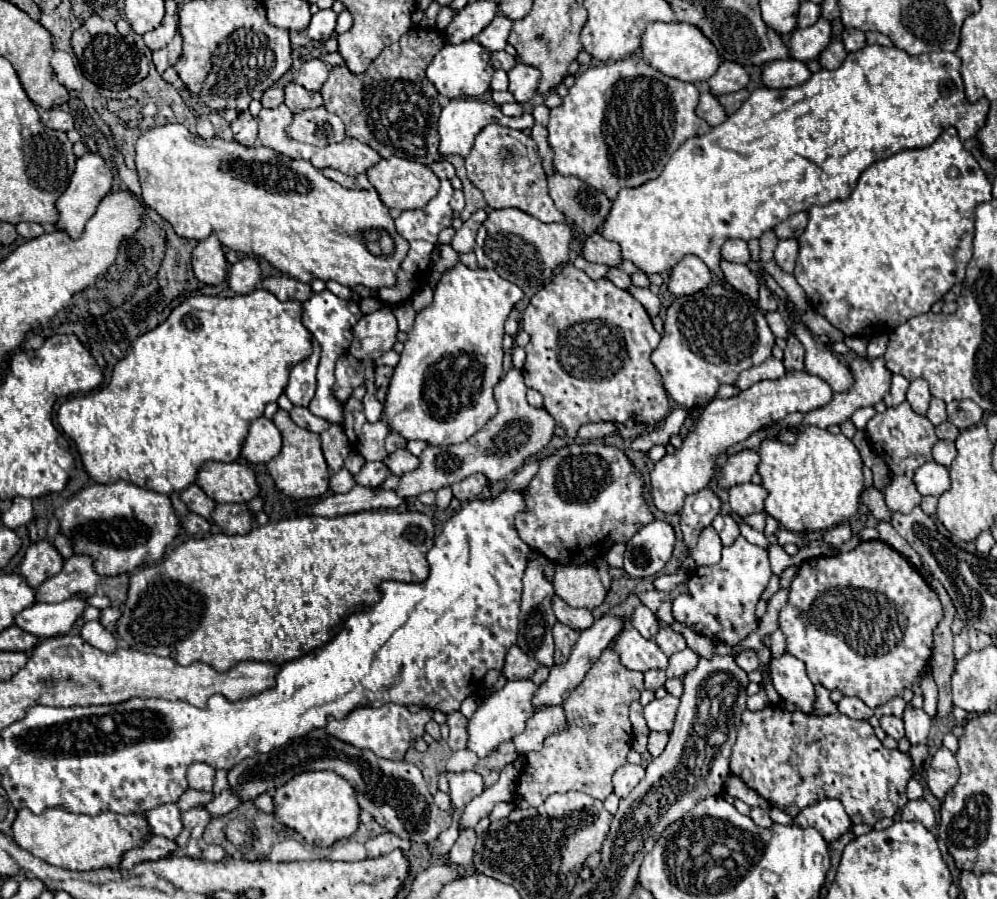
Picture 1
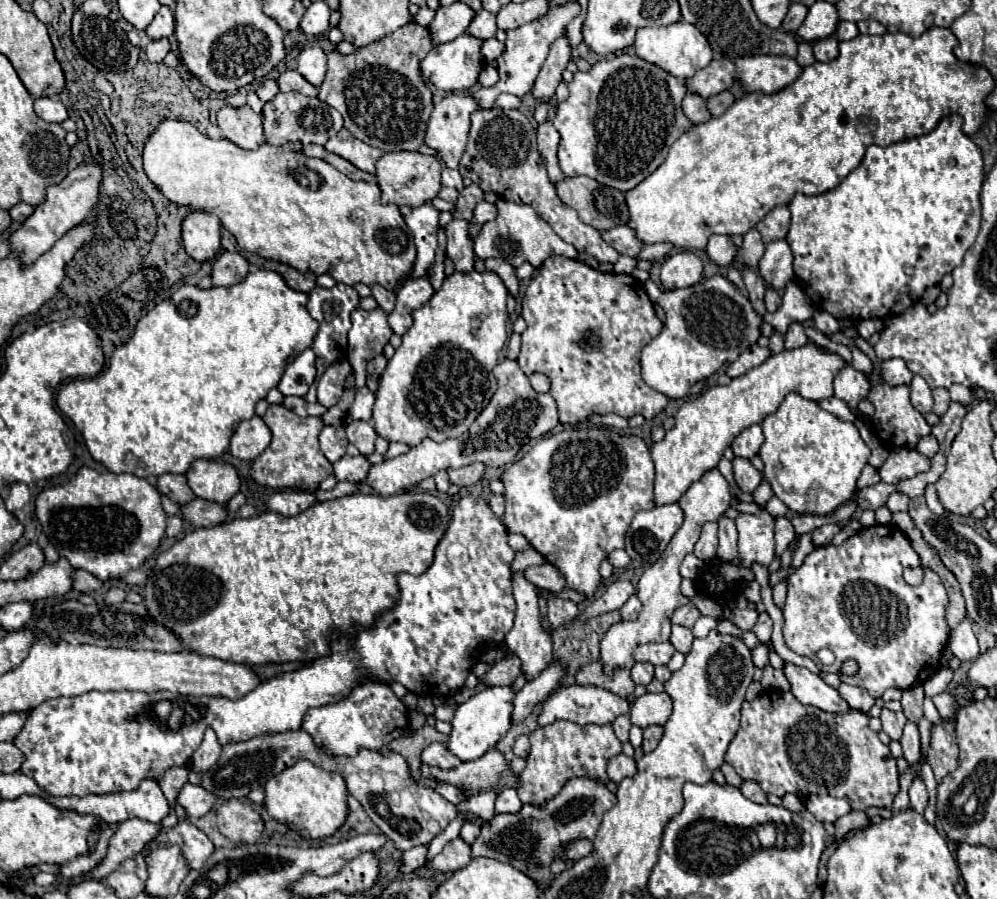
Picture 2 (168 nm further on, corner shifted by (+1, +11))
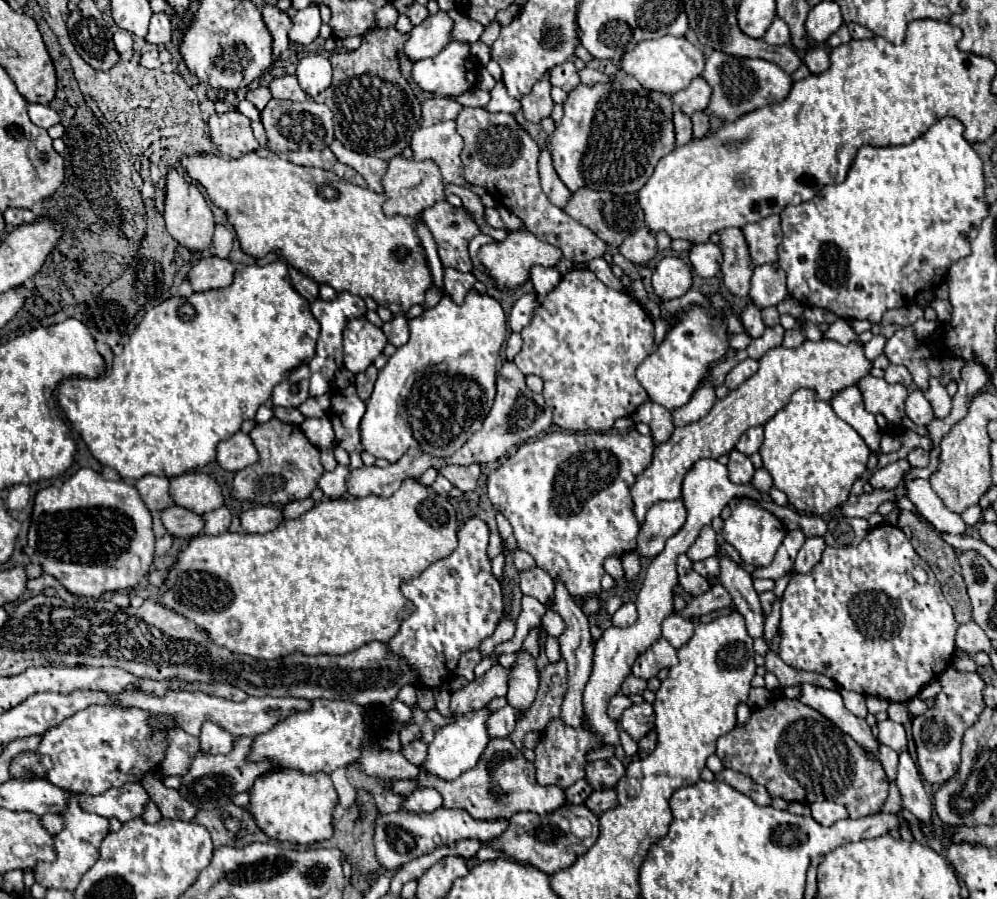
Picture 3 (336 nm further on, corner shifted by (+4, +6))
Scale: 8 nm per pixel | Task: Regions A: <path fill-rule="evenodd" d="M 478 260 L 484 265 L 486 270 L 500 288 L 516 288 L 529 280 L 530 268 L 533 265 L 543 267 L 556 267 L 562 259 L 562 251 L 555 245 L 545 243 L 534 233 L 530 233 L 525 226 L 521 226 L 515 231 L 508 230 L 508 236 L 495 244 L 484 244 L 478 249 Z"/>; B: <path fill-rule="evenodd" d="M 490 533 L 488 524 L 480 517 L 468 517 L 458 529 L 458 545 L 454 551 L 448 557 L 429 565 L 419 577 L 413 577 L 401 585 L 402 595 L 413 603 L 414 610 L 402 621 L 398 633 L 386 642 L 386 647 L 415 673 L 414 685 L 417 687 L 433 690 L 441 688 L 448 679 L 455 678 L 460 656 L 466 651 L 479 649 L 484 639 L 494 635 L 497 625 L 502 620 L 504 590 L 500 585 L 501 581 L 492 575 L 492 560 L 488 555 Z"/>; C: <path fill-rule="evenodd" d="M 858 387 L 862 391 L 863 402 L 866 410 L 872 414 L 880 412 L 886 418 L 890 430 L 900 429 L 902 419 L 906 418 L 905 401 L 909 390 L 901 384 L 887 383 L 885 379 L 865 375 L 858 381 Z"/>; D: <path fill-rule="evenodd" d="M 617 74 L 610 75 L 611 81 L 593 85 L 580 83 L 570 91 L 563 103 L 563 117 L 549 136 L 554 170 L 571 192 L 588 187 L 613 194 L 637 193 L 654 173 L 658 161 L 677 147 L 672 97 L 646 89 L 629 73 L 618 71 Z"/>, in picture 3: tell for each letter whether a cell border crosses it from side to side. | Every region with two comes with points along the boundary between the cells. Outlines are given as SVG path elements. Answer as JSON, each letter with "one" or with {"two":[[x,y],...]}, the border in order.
{"A":"one","B":"one","C":"one","D":"one"}

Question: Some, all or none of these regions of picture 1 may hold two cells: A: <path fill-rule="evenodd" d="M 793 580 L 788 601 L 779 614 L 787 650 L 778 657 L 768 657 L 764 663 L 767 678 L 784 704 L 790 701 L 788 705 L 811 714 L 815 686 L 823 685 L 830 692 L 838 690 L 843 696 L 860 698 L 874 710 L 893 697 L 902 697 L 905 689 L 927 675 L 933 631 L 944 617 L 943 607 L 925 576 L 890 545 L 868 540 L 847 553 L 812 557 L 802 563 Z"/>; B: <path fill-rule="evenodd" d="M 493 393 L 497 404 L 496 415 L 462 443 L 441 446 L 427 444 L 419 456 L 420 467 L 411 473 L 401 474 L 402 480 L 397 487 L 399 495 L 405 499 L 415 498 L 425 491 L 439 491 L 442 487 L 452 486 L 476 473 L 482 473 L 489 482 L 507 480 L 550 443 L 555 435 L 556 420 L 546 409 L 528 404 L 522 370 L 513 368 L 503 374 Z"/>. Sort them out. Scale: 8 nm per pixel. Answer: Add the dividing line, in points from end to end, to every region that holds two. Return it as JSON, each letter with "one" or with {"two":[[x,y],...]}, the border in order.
{"A":{"two":[[786,650],[802,662],[807,676],[814,686]]},"B":"one"}

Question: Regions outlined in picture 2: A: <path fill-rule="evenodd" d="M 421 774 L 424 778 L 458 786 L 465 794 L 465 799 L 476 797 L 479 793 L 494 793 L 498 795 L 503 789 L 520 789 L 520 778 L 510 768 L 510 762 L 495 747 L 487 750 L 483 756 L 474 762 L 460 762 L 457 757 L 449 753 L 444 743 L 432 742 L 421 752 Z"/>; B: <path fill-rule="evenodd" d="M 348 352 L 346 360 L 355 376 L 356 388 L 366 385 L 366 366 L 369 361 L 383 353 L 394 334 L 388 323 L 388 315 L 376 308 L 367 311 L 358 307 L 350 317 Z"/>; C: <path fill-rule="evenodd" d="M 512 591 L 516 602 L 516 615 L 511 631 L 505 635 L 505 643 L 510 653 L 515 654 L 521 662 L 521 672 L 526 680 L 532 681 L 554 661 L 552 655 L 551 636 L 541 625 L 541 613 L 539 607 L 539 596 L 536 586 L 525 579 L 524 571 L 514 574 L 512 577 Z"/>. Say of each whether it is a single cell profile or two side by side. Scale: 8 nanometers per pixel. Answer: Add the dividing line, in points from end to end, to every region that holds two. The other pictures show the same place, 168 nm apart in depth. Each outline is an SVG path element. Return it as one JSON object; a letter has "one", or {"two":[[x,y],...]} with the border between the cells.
{"A":{"two":[[422,763],[437,765],[444,769],[462,763]]},"B":"one","C":"one"}

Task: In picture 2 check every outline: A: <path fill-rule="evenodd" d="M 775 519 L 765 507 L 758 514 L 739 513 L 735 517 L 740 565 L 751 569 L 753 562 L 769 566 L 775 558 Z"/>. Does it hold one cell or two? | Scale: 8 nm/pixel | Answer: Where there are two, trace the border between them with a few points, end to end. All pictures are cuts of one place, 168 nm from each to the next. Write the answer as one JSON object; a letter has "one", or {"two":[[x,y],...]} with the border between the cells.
{"A":"one"}

